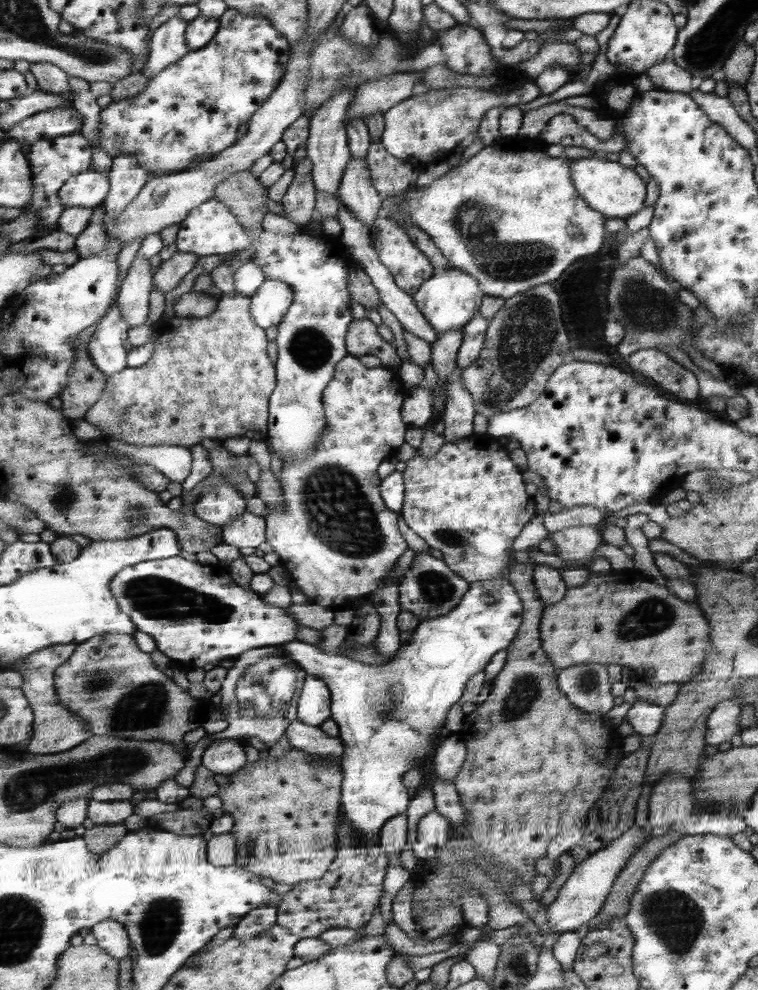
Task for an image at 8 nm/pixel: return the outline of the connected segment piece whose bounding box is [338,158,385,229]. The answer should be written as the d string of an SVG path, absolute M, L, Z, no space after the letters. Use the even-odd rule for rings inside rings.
M366 158L349 163L338 194L343 205L369 229L373 229L382 213L385 196L373 187L371 169Z

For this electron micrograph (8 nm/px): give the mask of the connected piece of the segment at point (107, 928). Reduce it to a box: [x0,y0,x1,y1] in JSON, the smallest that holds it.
[91,920,131,963]

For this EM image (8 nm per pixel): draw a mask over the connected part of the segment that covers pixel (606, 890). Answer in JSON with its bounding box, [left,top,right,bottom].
[544,824,640,932]

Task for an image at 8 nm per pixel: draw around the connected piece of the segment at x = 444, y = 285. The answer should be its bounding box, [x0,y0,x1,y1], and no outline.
[414,268,486,335]

